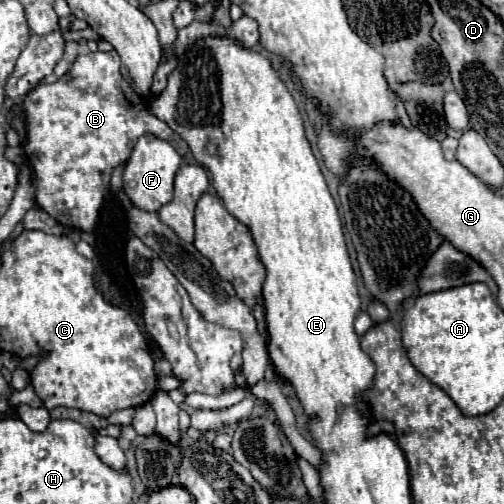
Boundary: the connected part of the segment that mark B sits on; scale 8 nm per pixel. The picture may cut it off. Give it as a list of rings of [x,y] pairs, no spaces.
[[[114,50],[78,56],[72,64],[72,70],[64,74],[58,82],[40,84],[38,88],[34,88],[26,96],[24,108],[28,130],[28,142],[24,146],[24,152],[30,166],[34,168],[36,204],[66,228],[78,228],[82,232],[90,232],[94,228],[98,210],[110,186],[112,168],[130,158],[130,152],[142,134],[152,134],[170,142],[182,156],[188,152],[188,144],[176,132],[172,132],[166,122],[148,114],[142,98],[122,78],[120,58]]]

